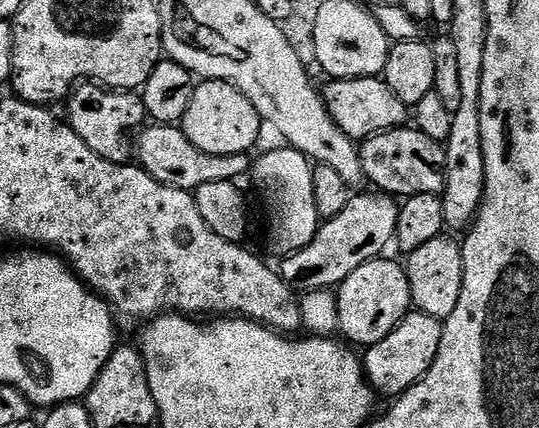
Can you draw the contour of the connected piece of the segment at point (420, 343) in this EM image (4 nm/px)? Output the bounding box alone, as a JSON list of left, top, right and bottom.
[364,310,443,398]

